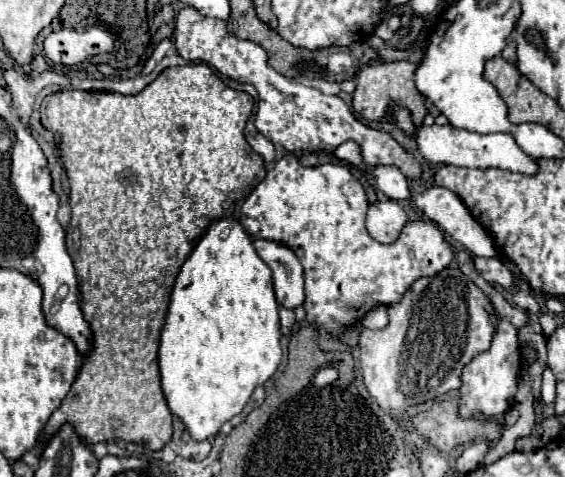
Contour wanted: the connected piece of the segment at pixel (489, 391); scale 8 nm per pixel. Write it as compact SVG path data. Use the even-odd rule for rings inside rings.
M500 319L492 347L488 351L478 353L460 375L460 399L458 413L462 419L474 419L482 415L484 419L500 419L512 405L518 387L518 371L520 371L520 345L516 337L516 329L508 319Z

